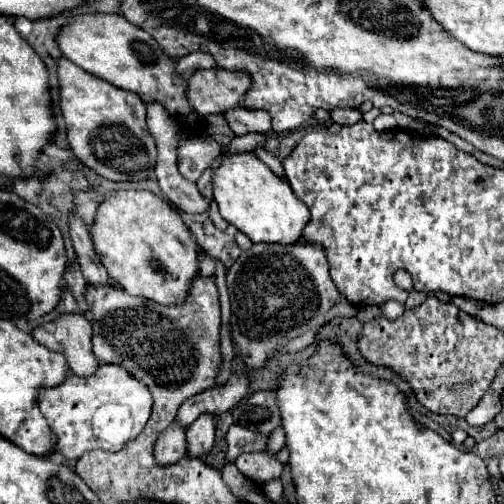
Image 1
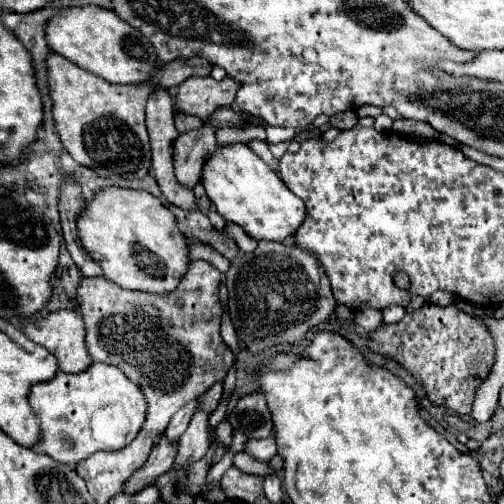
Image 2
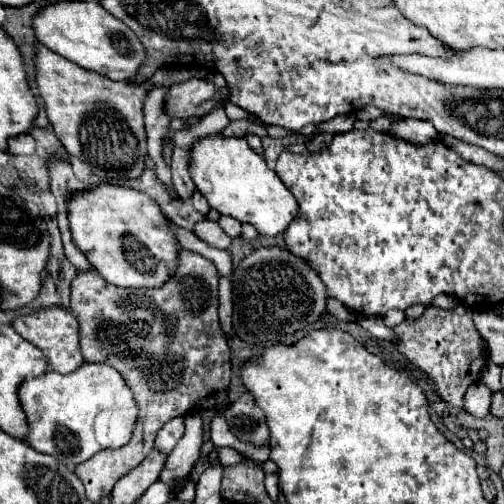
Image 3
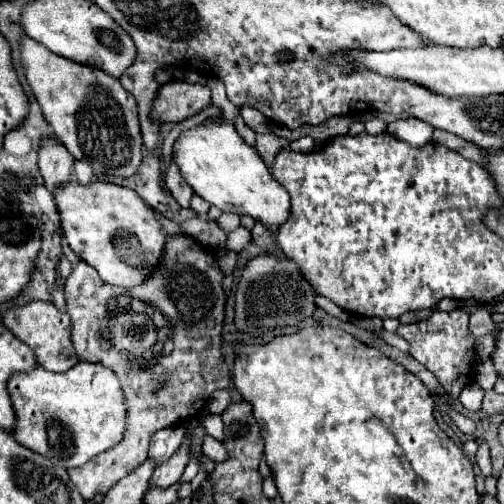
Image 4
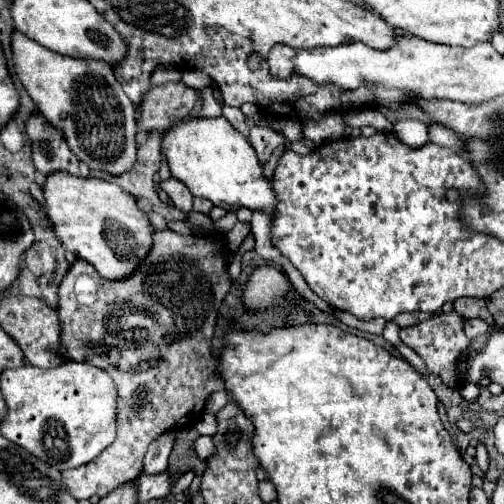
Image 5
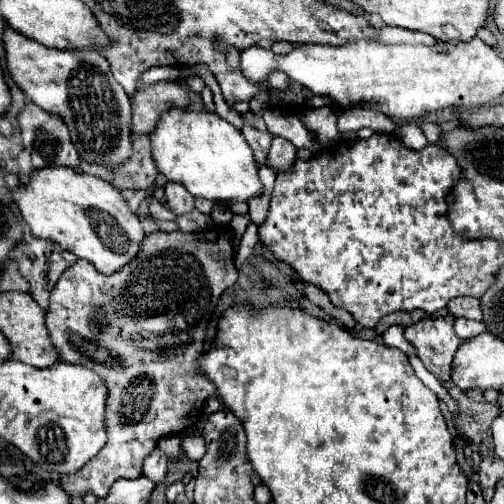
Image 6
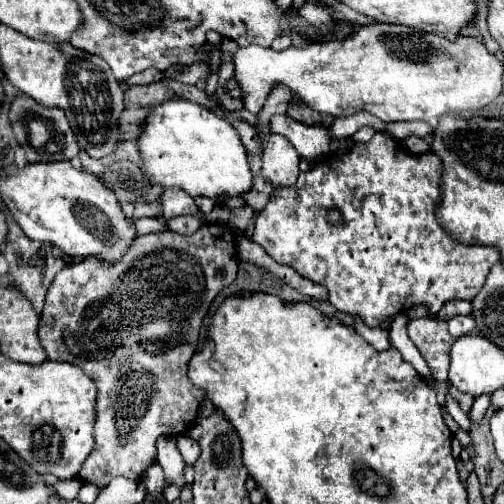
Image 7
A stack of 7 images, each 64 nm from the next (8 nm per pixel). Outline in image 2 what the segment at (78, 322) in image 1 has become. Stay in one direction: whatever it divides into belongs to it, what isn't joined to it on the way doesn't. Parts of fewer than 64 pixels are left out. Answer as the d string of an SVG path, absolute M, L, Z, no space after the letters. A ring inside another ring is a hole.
M54 310L50 314L46 314L44 318L38 318L38 320L32 320L28 322L22 332L36 344L44 346L48 352L52 352L58 360L58 368L62 372L82 372L86 370L92 360L86 352L86 346L84 346L84 322L82 322L82 316L76 312L76 310Z

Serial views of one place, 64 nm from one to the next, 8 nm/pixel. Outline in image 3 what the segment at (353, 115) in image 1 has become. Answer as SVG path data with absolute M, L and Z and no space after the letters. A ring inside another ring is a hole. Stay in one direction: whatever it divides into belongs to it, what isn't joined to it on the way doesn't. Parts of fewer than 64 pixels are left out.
M336 116L332 118L330 122L324 122L320 126L316 126L318 132L324 132L324 134L340 134L340 132L348 132L352 130L352 124L354 124L354 116Z

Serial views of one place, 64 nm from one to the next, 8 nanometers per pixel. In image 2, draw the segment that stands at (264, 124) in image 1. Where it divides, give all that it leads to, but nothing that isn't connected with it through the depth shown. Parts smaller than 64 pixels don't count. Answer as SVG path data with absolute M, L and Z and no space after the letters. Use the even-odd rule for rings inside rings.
M218 108L200 128L184 132L174 142L174 172L184 188L194 188L200 180L204 156L216 148L216 130L244 122L232 108Z

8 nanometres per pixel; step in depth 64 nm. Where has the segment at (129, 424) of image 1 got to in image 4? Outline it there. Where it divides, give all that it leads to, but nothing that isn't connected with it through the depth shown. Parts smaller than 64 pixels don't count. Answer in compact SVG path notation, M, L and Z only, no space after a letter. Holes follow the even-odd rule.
M78 362L68 372L48 372L38 366L32 372L14 374L8 380L8 392L16 412L12 438L66 470L86 464L122 440L126 418L122 388L116 374L102 364Z

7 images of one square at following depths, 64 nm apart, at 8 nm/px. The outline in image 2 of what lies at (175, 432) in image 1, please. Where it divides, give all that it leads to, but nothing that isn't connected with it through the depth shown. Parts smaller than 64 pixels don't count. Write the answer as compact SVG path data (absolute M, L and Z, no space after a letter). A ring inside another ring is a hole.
M160 438L154 444L148 460L144 462L144 468L140 468L140 472L136 472L136 476L132 476L132 480L126 480L124 492L132 496L132 494L140 492L142 488L146 488L148 484L152 484L154 480L158 480L160 474L168 472L168 468L174 462L174 456L176 456L176 444Z

